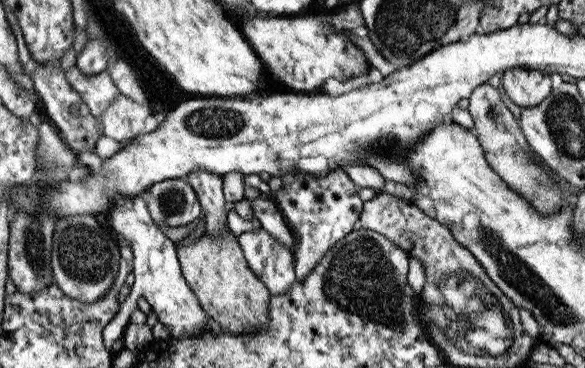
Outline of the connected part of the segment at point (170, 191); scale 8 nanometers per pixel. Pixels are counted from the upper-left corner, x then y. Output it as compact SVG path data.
M167 179L155 183L149 190L148 212L157 227L163 224L169 227L185 227L189 225L199 215L202 215L201 202L197 198L197 193L185 179Z

